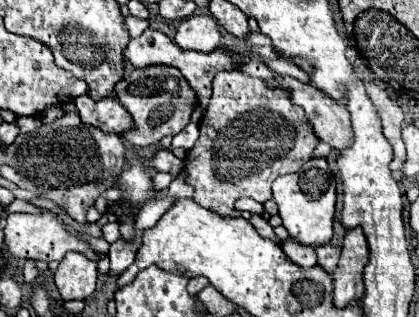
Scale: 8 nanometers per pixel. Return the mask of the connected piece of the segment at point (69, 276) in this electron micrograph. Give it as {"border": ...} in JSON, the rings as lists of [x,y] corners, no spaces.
{"border":[[[68,253],[54,273],[56,287],[64,301],[88,299],[96,289],[96,279],[96,263],[80,253]]]}

